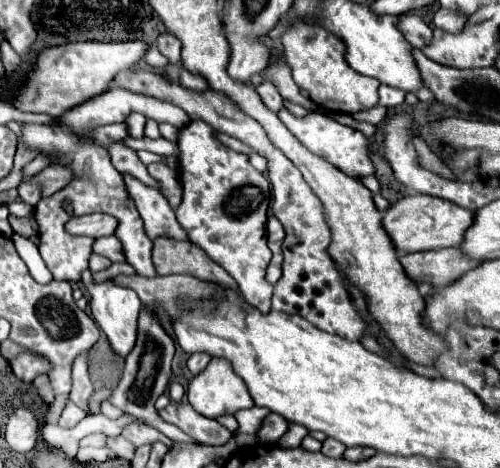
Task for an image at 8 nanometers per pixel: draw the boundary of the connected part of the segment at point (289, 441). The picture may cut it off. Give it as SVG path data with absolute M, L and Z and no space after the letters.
M291 422L287 434L281 436L279 446L281 446L281 448L297 448L307 434L309 434L309 430L307 430L305 426L299 426L299 424L293 424L293 422Z

